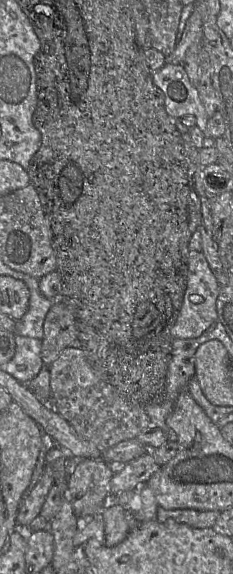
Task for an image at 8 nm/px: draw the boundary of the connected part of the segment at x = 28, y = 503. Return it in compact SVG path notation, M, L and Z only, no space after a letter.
M45 464L45 468L42 476L40 477L37 485L32 492L25 496L20 504L17 522L21 528L29 528L29 524L37 516L40 515L40 511L45 502L47 494L51 487L55 484L52 470L48 464Z

